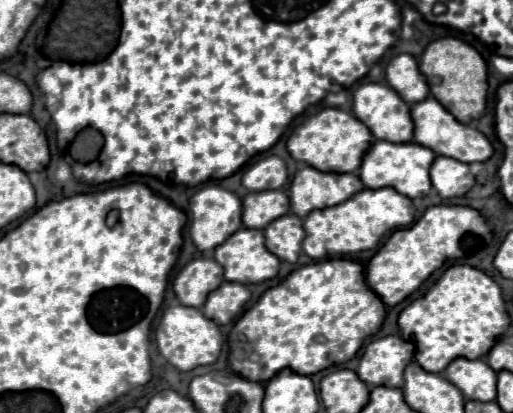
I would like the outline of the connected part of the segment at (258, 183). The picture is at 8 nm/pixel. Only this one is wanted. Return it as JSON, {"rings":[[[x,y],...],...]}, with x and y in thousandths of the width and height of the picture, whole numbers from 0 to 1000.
{"rings":[[[522,378],[495,402],[487,402],[476,416],[472,446],[487,465],[507,465],[507,460],[534,460],[534,455],[554,455],[561,441],[561,416],[558,397],[542,378]]]}

